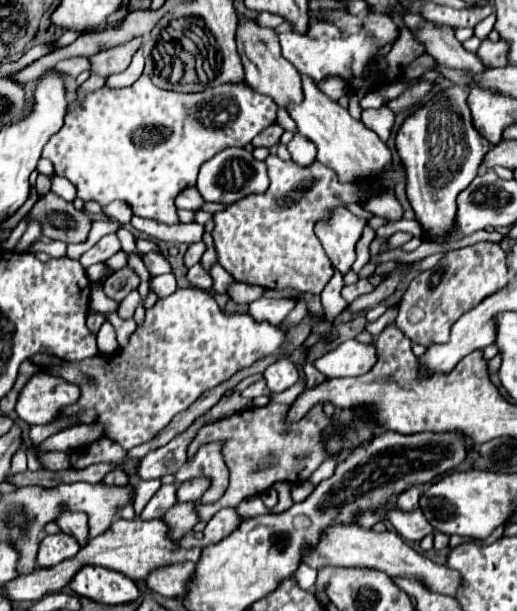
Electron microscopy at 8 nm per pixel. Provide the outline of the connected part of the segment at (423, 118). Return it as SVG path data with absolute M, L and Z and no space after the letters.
M452 86L406 118L396 134L396 148L406 166L406 194L424 226L426 238L444 236L454 228L456 196L474 180L478 166L490 144L472 128L470 108L466 104L468 88Z

